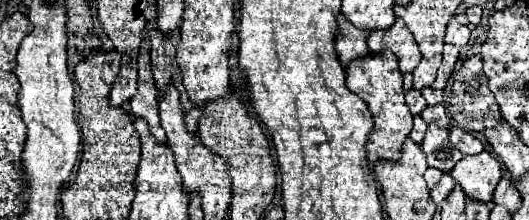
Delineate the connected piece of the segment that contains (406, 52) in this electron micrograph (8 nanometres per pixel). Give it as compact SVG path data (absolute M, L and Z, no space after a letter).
M396 19L396 23L388 29L372 31L368 37L368 47L370 51L380 51L388 47L398 57L398 69L402 73L412 73L422 59L418 45L402 19Z

